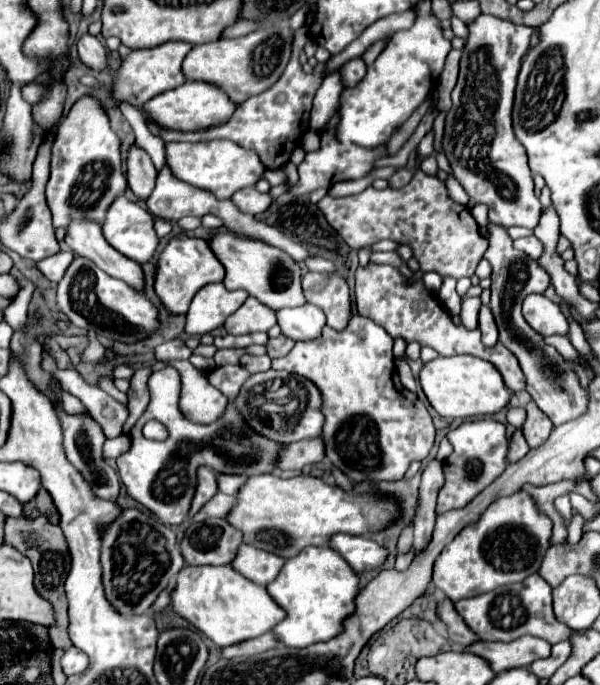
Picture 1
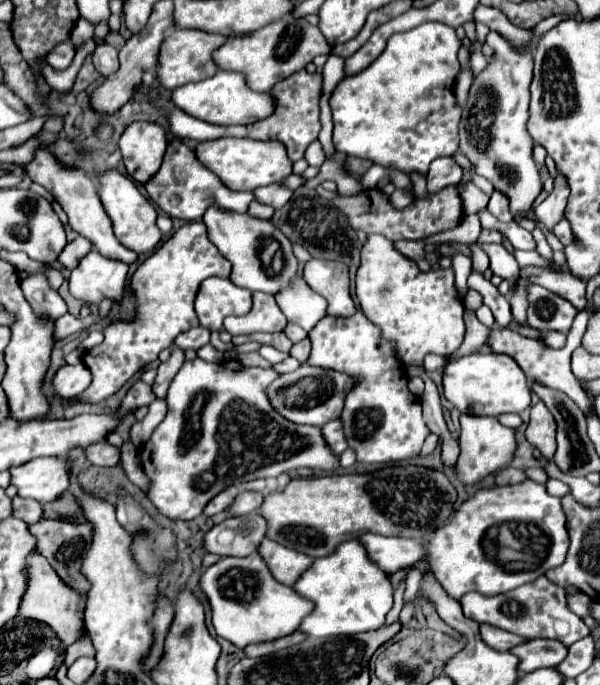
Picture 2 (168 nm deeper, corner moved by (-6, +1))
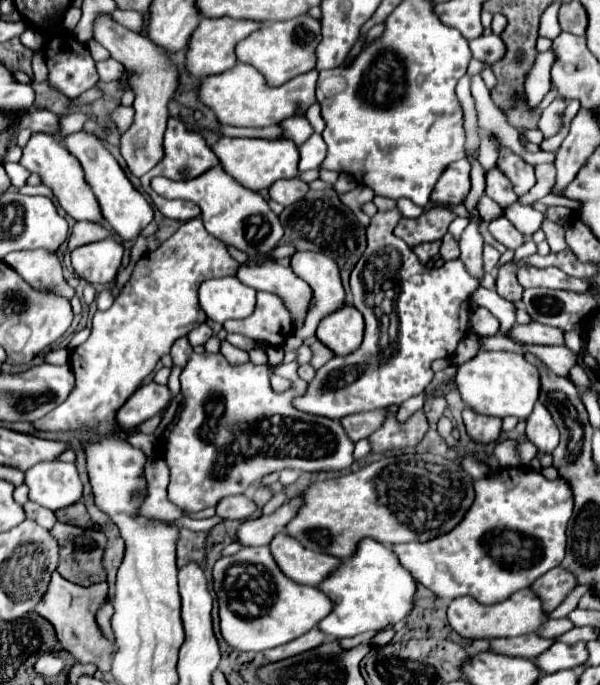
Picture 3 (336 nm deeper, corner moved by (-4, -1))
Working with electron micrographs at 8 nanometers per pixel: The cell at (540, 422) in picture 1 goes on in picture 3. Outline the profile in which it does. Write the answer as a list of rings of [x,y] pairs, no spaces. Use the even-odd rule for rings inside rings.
[[[542,403],[534,405],[534,411],[528,417],[526,435],[528,435],[528,441],[532,441],[542,453],[552,453],[556,449],[560,433],[558,433],[556,423],[552,421],[548,409]]]

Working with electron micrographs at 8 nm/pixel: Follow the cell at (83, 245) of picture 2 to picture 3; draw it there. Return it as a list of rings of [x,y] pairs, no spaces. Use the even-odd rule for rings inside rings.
[[[76,223],[72,229],[72,235],[68,239],[68,251],[74,251],[74,247],[82,247],[82,243],[94,243],[110,237],[110,227],[100,223]]]

